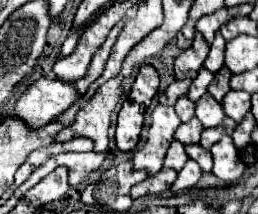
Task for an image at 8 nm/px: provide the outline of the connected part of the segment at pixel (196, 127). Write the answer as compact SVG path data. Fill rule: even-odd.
M193 118L191 122L181 124L181 126L175 130L175 140L179 140L181 144L199 144L201 132L203 132L203 126L199 124L197 118Z

